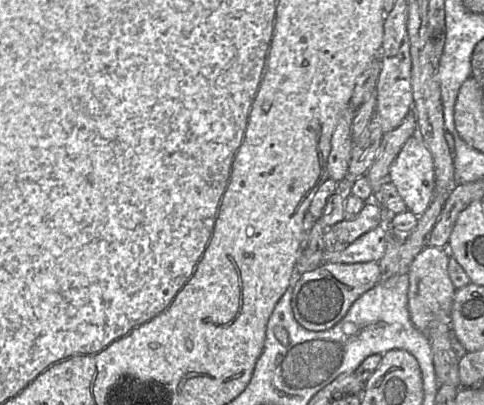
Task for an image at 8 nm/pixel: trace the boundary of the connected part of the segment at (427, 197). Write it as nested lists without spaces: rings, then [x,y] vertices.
[[[417,130],[392,162],[388,180],[396,187],[408,211],[416,216],[425,212],[435,194],[434,164]]]

